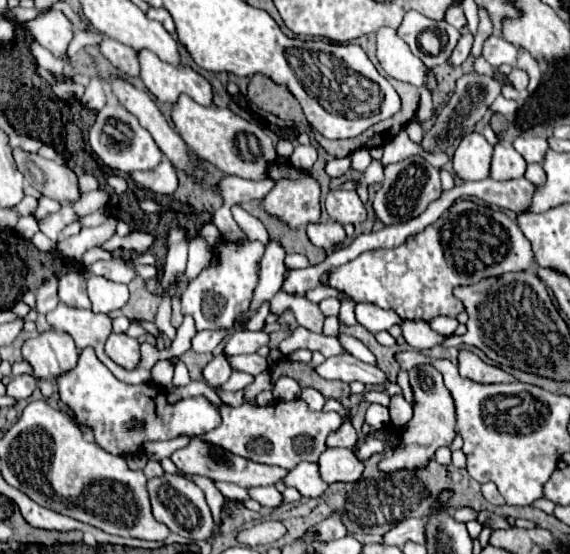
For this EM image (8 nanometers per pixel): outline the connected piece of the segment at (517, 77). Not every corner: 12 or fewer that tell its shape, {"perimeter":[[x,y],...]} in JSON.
{"perimeter":[[512,69],[508,85],[524,91],[528,85],[528,75],[520,69]]}

